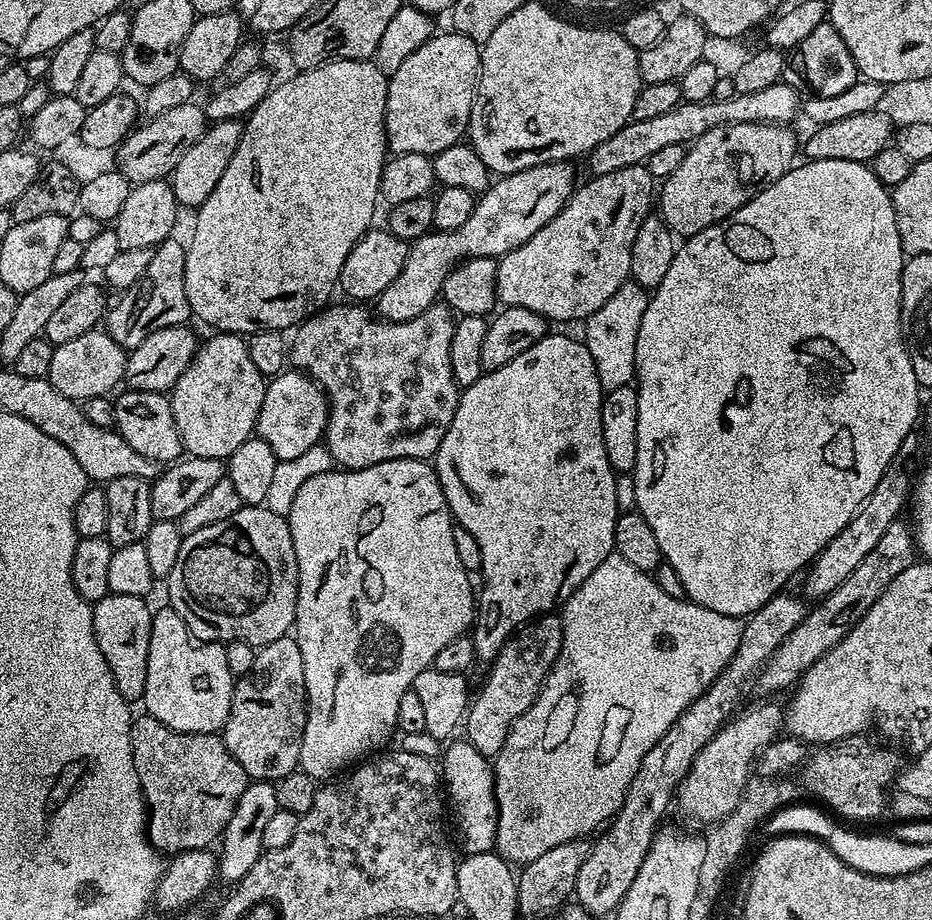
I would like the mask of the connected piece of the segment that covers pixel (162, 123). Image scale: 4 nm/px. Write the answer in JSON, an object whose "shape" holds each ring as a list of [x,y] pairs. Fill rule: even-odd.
{"shape":[[[199,103],[170,106],[170,110],[137,123],[128,137],[116,147],[115,167],[127,178],[129,185],[171,177],[182,154],[186,154],[186,150],[190,150],[190,146],[194,146],[194,142],[202,138],[205,127],[204,109]]]}

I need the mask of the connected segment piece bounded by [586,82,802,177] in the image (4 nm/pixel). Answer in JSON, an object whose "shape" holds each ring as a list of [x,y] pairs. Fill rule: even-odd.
{"shape":[[[783,82],[774,86],[766,86],[766,90],[758,90],[755,94],[737,94],[731,96],[729,100],[703,100],[700,104],[690,104],[681,102],[674,106],[674,110],[669,110],[667,114],[660,115],[659,118],[649,120],[629,120],[618,134],[610,134],[606,142],[602,142],[592,152],[587,153],[588,168],[592,171],[593,177],[602,174],[614,174],[614,170],[622,170],[626,166],[638,166],[644,164],[650,154],[663,150],[665,146],[685,146],[697,140],[706,130],[714,130],[723,124],[745,124],[754,122],[755,124],[782,124],[791,125],[796,112],[801,111],[802,96],[796,89]]]}

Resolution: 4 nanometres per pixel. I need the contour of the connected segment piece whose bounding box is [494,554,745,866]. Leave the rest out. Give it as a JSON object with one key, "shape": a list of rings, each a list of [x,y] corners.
{"shape":[[[618,555],[608,556],[568,600],[563,601],[562,615],[562,650],[548,671],[548,677],[540,688],[538,698],[514,722],[502,750],[494,758],[494,771],[496,774],[496,801],[498,802],[498,830],[496,831],[495,851],[502,859],[507,860],[512,866],[529,864],[534,858],[546,854],[546,850],[554,850],[554,846],[562,846],[562,842],[570,842],[587,837],[587,832],[595,833],[601,826],[607,825],[612,817],[624,805],[624,795],[634,778],[638,774],[638,766],[642,758],[646,758],[648,751],[674,726],[674,722],[696,698],[701,696],[708,687],[722,674],[722,670],[734,658],[740,645],[745,621],[738,616],[718,614],[718,610],[706,610],[706,606],[693,604],[685,598],[670,598],[658,586],[658,582],[649,573],[638,570],[638,566],[630,566],[626,558]]]}

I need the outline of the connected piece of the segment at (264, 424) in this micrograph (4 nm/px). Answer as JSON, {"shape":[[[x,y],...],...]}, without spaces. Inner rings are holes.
{"shape":[[[285,370],[267,381],[255,435],[274,450],[277,461],[300,457],[304,451],[321,443],[327,431],[328,398],[319,384],[295,370]]]}

